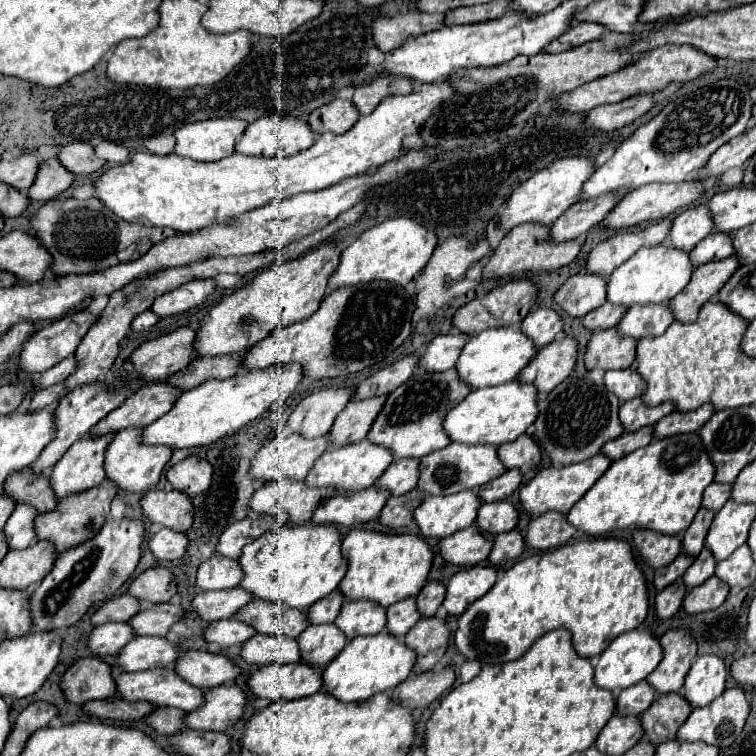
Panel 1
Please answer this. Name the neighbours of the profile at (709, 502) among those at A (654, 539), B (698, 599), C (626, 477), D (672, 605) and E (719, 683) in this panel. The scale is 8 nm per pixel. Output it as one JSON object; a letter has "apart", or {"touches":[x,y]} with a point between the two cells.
{"A":"apart","B":"apart","C":{"touches":[702,493]},"D":"apart","E":"apart"}

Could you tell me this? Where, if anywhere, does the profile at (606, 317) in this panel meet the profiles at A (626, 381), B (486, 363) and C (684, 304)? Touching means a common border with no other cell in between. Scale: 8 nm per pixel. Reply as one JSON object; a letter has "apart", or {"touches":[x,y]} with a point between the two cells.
{"A":"apart","B":"apart","C":"apart"}

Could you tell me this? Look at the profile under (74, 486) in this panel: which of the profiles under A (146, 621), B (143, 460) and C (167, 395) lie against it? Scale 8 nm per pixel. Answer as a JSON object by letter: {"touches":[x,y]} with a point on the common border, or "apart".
{"A":"apart","B":{"touches":[104,457]},"C":{"touches":[100,435]}}

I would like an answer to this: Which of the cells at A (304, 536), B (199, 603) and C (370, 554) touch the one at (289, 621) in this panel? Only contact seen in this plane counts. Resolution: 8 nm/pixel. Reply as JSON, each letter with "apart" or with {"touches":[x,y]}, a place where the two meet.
{"A":{"touches":[279,605]},"B":{"touches":[241,607]},"C":"apart"}

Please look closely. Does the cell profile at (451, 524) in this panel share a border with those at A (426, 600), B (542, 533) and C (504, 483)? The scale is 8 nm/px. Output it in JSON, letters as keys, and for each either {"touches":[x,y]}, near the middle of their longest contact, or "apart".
{"A":"apart","B":"apart","C":{"touches":[478,496]}}

